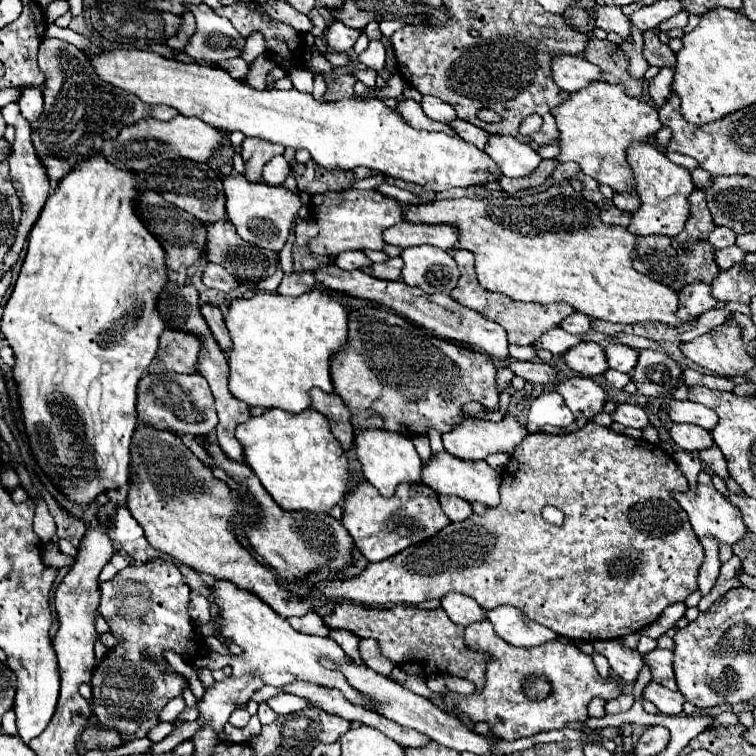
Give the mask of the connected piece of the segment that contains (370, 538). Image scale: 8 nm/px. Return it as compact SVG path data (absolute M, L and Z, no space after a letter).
M364 482L358 486L356 492L346 496L344 502L344 516L342 516L342 526L350 532L354 544L358 550L370 560L370 562L380 562L386 560L404 548L418 544L442 528L446 528L450 520L440 508L438 494L428 488L426 484L402 484L398 486L396 494L392 498L380 496L380 492Z

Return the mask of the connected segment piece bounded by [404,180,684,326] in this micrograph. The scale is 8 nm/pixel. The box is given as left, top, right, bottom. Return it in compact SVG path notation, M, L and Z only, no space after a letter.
M568 180L554 184L540 194L528 194L522 198L460 198L460 200L436 200L420 206L404 206L406 220L418 224L452 224L460 230L456 248L464 248L476 254L478 282L492 292L510 296L512 300L556 304L568 302L574 310L584 312L590 318L606 322L662 322L670 326L682 326L678 320L678 292L666 288L666 284L648 278L634 270L632 258L636 248L636 236L622 226L610 226L600 220L600 208L586 200L572 188Z

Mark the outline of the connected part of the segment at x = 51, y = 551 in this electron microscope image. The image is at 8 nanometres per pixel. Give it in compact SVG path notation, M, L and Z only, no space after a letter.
M50 542L50 544L44 544L42 546L42 560L46 566L52 566L52 568L62 568L62 566L70 566L74 562L72 556L66 556L58 550L58 544L56 542Z

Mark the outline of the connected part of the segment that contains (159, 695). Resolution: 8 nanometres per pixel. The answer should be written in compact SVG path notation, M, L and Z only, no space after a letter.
M156 558L156 560L144 562L142 566L128 566L128 568L120 570L112 580L102 582L102 584L100 584L100 594L102 594L102 600L100 600L100 606L98 606L98 614L102 614L102 616L106 618L106 622L108 622L108 626L110 626L110 634L112 634L114 638L118 638L120 642L106 652L106 656L102 658L102 662L100 662L100 664L94 668L94 672L92 672L92 680L90 680L90 686L92 686L92 712L94 712L94 718L96 718L96 722L98 722L100 726L104 726L104 728L114 728L114 730L122 736L122 742L128 742L128 740L132 740L132 738L146 736L146 734L144 734L146 730L150 730L152 726L158 726L158 722L160 722L158 716L160 716L162 708L166 706L166 702L170 702L172 698L182 696L182 690L190 686L188 680L186 680L182 674L166 672L166 670L172 670L172 668L170 668L170 664L168 664L166 658L164 658L164 650L174 650L176 654L182 656L184 662L194 662L194 660L198 660L200 656L208 654L208 650L206 650L204 638L200 638L200 636L196 634L196 626L194 626L194 622L192 622L192 618L190 618L190 588L188 588L188 584L184 582L184 576L180 574L178 566L176 566L172 560Z

